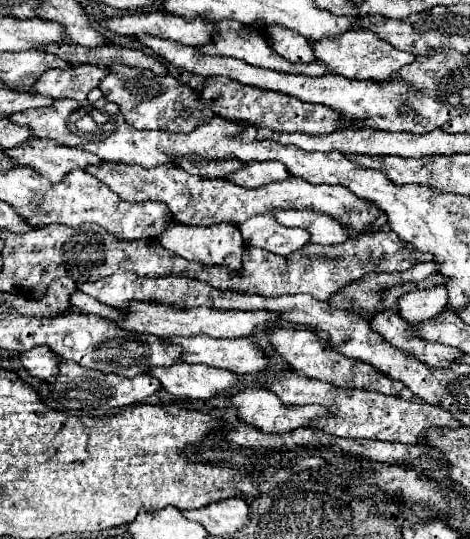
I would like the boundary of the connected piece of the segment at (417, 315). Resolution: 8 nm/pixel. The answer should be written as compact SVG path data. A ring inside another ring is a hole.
M435 286L433 290L417 290L403 294L399 298L399 314L411 324L419 324L435 318L445 304L447 304L447 288Z

